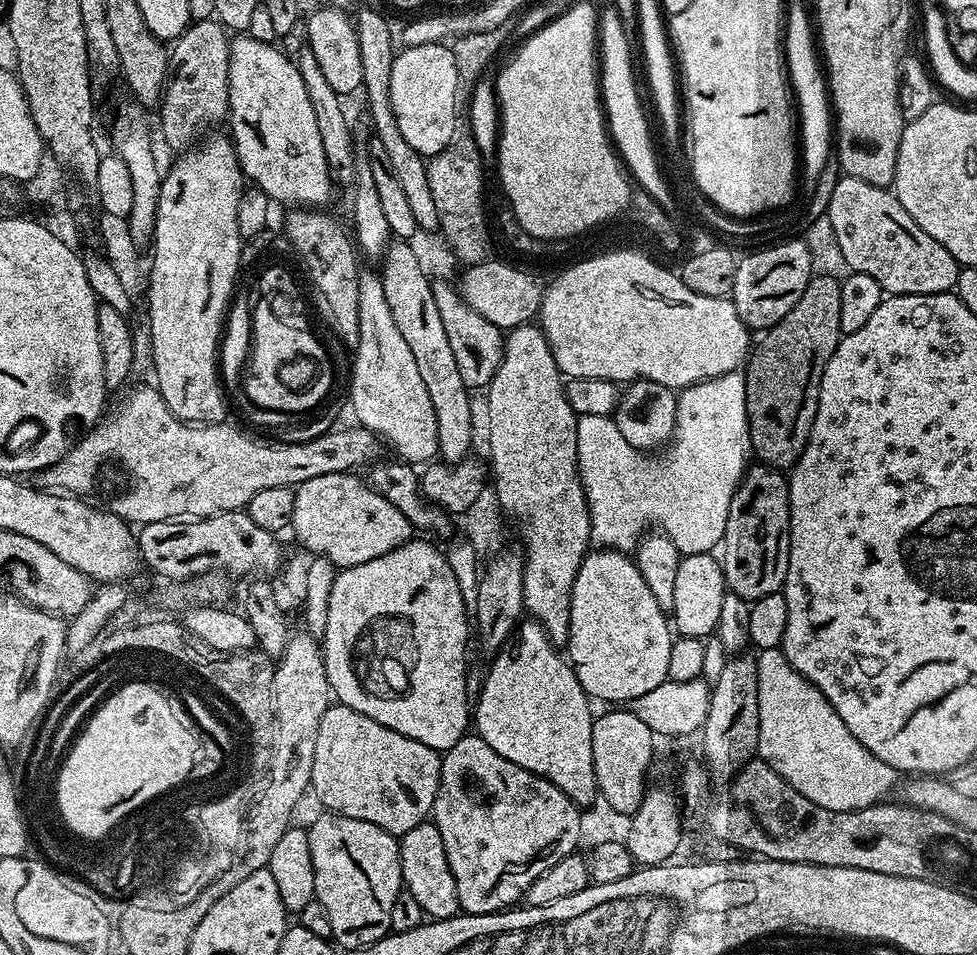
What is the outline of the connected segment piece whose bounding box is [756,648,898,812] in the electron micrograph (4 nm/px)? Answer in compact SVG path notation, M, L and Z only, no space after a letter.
M765 648L756 656L758 666L759 759L770 765L798 794L835 812L857 812L885 799L898 773L874 758L838 718L834 706L784 657L780 648Z

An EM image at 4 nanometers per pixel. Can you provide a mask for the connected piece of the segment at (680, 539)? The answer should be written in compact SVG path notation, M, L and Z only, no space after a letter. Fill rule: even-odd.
M743 371L727 372L718 378L679 389L676 397L676 428L663 450L653 454L630 446L622 438L615 419L582 416L578 426L578 470L590 510L591 543L604 550L631 553L649 530L659 530L678 546L681 556L712 552L723 541L730 502L741 478L750 467L750 430L746 414L746 382Z

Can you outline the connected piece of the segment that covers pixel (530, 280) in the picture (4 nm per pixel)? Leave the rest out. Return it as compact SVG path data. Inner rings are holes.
M489 258L484 264L473 264L460 280L459 295L486 322L498 326L501 330L519 328L537 319L540 303L544 297L544 288L528 272L515 268L512 264L503 264L497 258Z

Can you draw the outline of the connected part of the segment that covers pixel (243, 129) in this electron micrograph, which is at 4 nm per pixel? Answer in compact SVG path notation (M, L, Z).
M247 34L233 35L228 49L230 66L226 120L232 123L230 139L236 148L241 172L267 194L269 201L281 200L284 204L292 204L288 206L324 206L332 196L334 181L328 172L326 150L322 150L314 106L310 106L310 94L306 94L306 82L302 82L295 59L287 56L275 43L258 42Z

